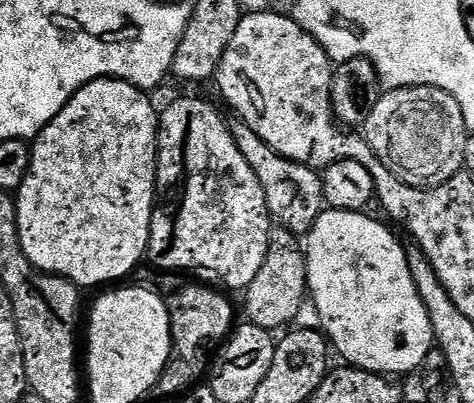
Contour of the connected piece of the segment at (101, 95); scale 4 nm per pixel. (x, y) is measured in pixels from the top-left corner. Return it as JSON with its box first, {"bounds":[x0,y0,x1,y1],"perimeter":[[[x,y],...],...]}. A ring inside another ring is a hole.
{"bounds":[16,79,160,288],"perimeter":[[[97,79],[84,85],[75,93],[68,105],[60,112],[46,128],[33,140],[32,161],[21,187],[16,192],[18,209],[18,236],[22,242],[22,251],[34,265],[51,275],[61,275],[69,279],[79,288],[94,287],[97,283],[110,283],[113,279],[122,279],[147,254],[150,245],[150,222],[154,216],[154,201],[156,198],[156,180],[160,175],[158,165],[158,125],[159,112],[154,112],[145,90],[127,83],[124,79]]]}

